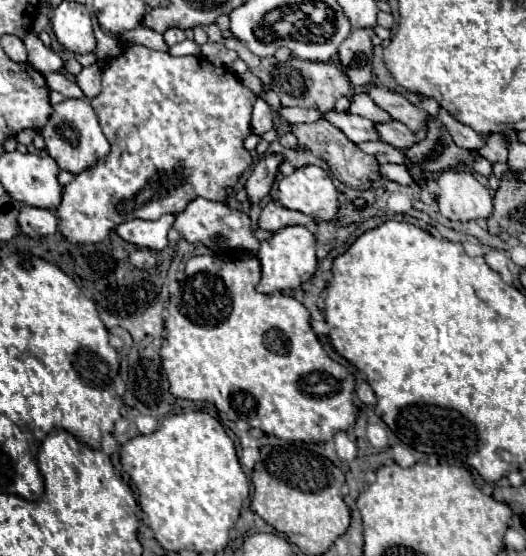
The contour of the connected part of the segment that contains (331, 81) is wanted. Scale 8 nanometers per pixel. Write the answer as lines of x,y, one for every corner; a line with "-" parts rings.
224,34
224,44
238,52
238,56
250,66
250,72
256,74
266,86
270,86
282,100
282,106
302,106
302,108
316,108
320,112
330,112
334,110
334,104
340,96
350,96
350,80
348,76
332,62
310,62
310,60
300,60
300,58
290,58
286,62
276,60
274,56
260,58
252,54
242,42
232,40

